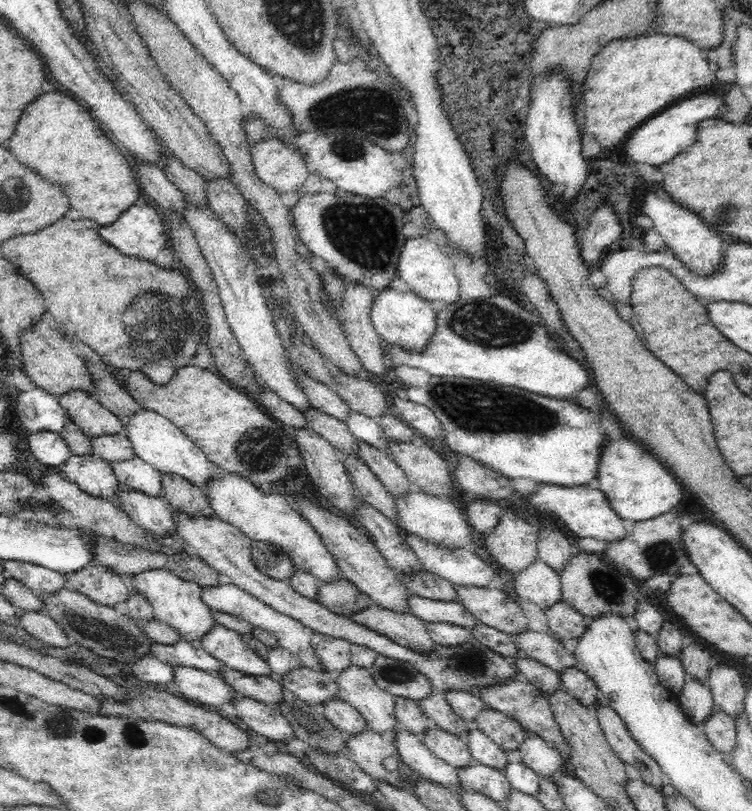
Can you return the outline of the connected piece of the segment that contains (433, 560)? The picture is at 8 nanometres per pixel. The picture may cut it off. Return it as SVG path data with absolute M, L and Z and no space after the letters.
M416 535L407 536L423 570L448 580L454 587L489 587L497 570L477 554L464 549L446 549Z

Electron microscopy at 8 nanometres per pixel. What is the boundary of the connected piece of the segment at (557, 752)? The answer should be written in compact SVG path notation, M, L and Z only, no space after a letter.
M533 733L527 734L519 748L522 762L541 777L552 777L562 770L562 748L551 745Z

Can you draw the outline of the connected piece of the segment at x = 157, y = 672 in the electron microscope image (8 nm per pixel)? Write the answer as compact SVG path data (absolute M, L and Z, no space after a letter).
M152 654L140 656L136 662L128 662L132 673L144 682L170 689L174 685L175 673L172 666L158 660Z

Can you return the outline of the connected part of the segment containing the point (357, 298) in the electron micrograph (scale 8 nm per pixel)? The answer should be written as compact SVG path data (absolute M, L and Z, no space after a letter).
M346 285L344 299L341 302L340 316L343 317L343 329L350 348L359 358L368 374L382 376L387 366L382 361L382 342L370 318L370 309L374 293L368 288Z

